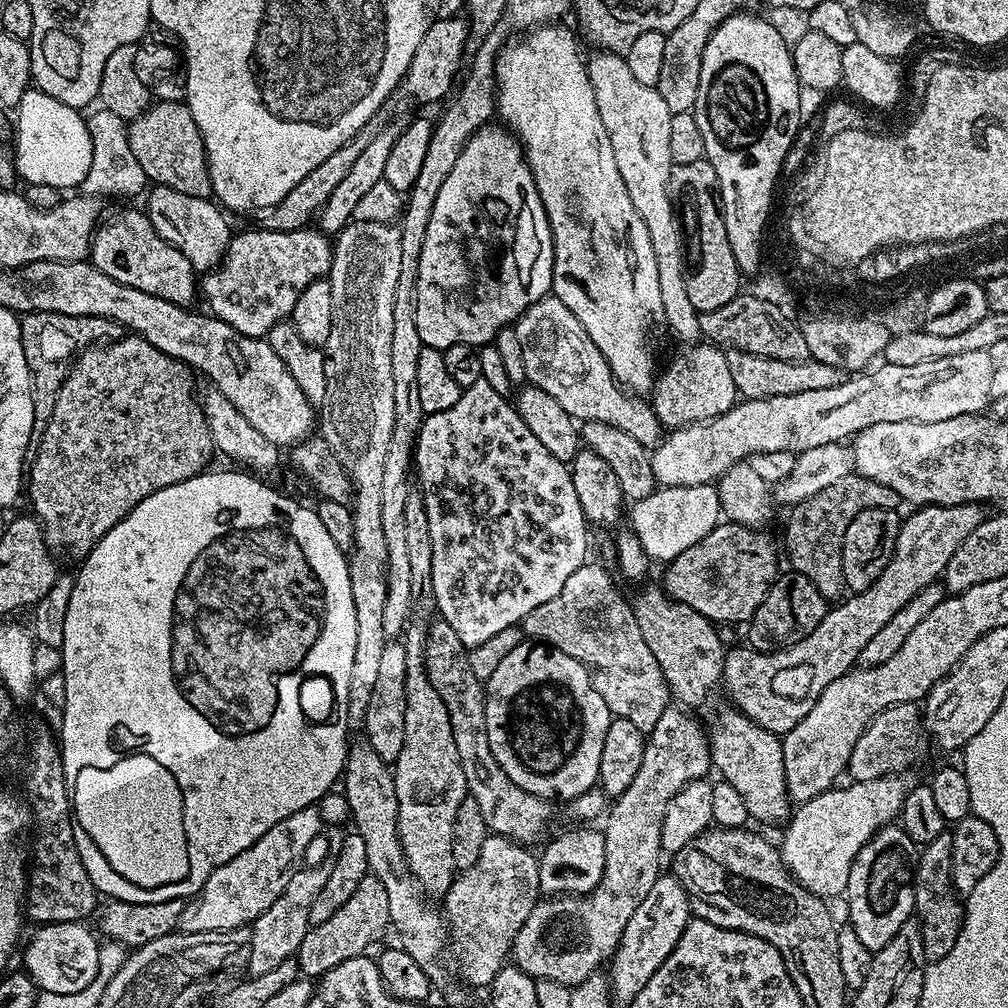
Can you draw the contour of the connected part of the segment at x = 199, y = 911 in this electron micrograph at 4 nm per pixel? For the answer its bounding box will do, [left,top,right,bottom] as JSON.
[178,806,322,933]

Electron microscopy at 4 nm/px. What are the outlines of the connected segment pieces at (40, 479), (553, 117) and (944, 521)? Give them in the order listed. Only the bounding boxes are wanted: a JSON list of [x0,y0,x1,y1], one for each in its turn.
[[26,334,214,562],[494,26,665,394],[722,504,985,734]]

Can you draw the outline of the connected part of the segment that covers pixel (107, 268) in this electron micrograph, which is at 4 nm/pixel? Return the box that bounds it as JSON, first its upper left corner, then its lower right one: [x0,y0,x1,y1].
[90,208,198,306]

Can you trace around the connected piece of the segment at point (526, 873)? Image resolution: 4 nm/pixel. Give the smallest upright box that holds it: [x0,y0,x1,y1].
[442,835,541,985]

